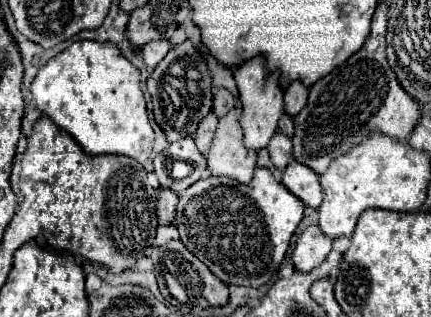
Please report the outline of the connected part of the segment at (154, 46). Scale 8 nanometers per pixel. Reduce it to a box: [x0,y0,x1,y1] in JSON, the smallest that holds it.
[141,39,171,69]

